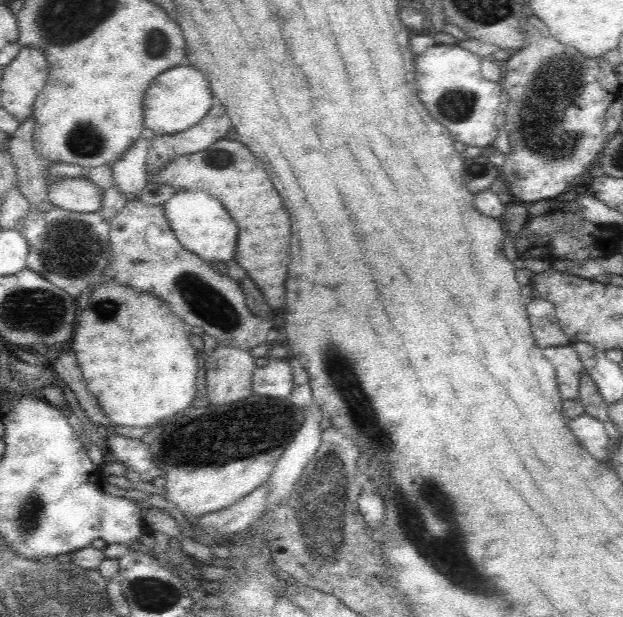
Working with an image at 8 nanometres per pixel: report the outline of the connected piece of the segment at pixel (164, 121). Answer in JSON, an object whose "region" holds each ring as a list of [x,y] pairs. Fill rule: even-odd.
{"region":[[[177,66],[165,71],[163,75],[155,77],[147,88],[143,100],[144,127],[151,129],[155,136],[178,134],[199,123],[207,115],[210,107],[211,89],[209,89],[209,81],[205,79],[203,71],[199,71],[195,67]]]}

